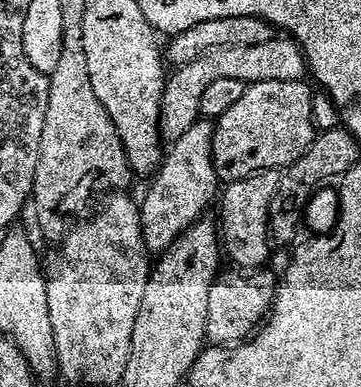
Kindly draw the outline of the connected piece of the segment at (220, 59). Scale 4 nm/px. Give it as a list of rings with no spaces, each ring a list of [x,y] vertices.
[[[272,37],[269,41],[261,41],[261,45],[241,45],[240,47],[218,47],[201,53],[193,61],[176,66],[175,72],[166,76],[163,85],[163,96],[159,106],[159,134],[164,140],[170,141],[181,137],[189,125],[200,118],[199,105],[201,93],[205,91],[209,81],[218,81],[221,77],[240,79],[244,85],[257,81],[289,81],[290,79],[303,79],[308,74],[307,60],[303,57],[303,49],[290,37]]]

